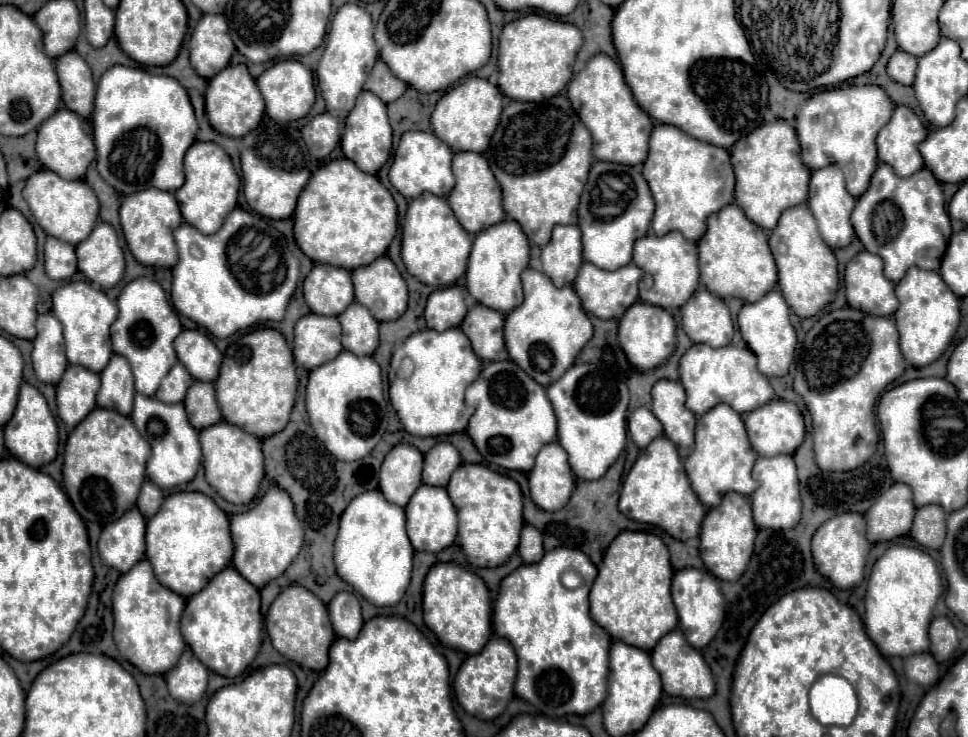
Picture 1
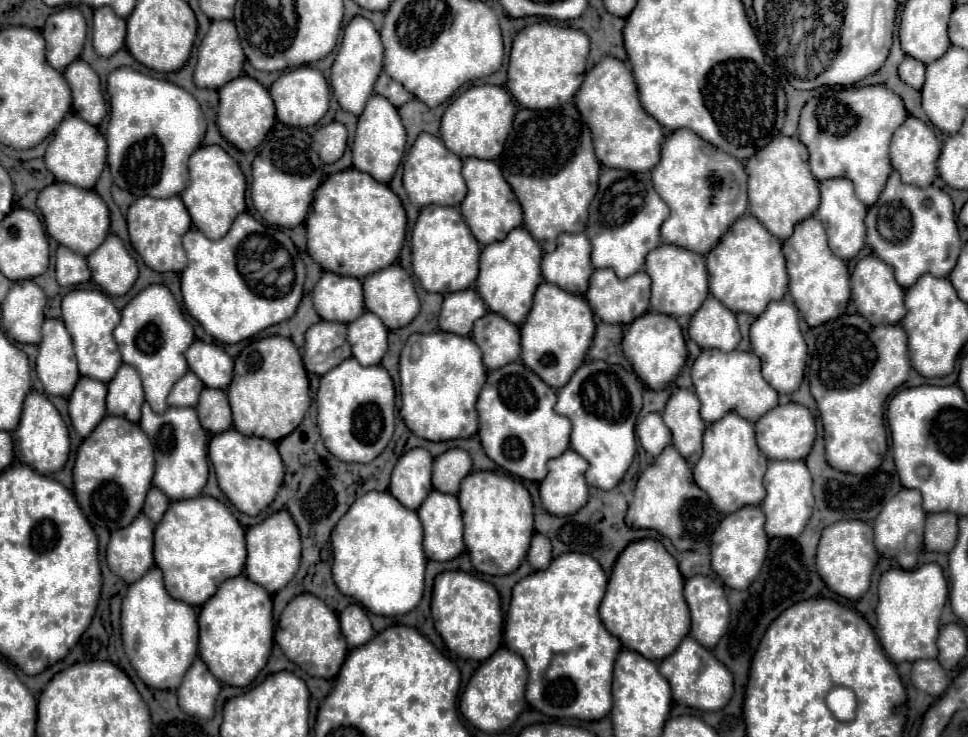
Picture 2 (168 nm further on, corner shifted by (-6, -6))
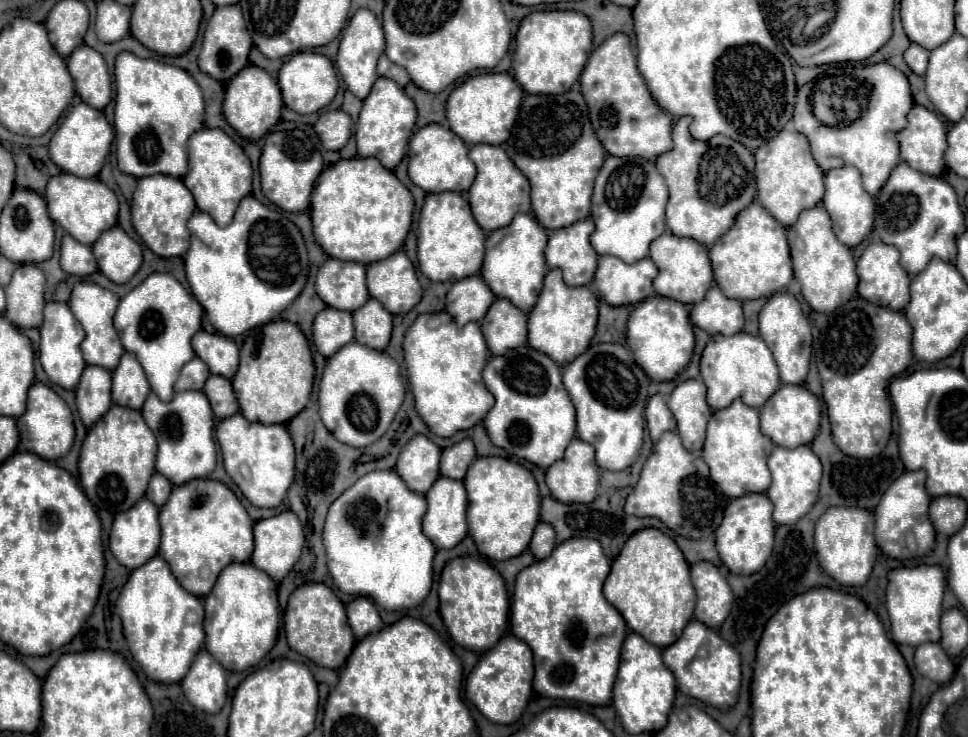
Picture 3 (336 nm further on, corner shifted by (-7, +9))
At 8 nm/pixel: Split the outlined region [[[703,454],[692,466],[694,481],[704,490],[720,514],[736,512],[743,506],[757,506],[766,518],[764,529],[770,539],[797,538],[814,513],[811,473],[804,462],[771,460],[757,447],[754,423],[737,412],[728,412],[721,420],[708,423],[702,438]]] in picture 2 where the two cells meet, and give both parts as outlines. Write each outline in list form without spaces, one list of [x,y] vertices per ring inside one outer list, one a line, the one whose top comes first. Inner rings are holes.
[[[728,412],[721,420],[708,423],[702,438],[703,454],[692,466],[694,481],[704,490],[720,514],[736,512],[743,506],[760,507],[766,491],[763,476],[768,458],[757,447],[754,423],[745,420],[737,412]]]
[[[771,460],[768,461],[763,484],[766,495],[760,504],[766,518],[764,529],[770,539],[776,537],[797,538],[803,533],[814,513],[814,491],[811,473],[804,462]]]

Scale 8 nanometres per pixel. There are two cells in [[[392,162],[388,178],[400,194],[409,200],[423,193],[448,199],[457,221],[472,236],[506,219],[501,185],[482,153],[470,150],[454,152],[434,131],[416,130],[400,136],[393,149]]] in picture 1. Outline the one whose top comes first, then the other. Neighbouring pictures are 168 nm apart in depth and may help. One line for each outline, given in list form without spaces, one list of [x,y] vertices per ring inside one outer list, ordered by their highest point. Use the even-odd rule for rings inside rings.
[[[432,130],[404,132],[393,149],[393,164],[391,164],[388,178],[391,185],[409,200],[418,198],[423,193],[431,193],[448,199],[456,183],[452,172],[453,156],[454,151]]]
[[[470,150],[454,152],[452,172],[456,183],[448,196],[448,204],[466,232],[474,236],[489,228],[489,226],[506,219],[502,205],[501,185],[495,179],[489,162],[483,157],[482,153],[471,152]]]

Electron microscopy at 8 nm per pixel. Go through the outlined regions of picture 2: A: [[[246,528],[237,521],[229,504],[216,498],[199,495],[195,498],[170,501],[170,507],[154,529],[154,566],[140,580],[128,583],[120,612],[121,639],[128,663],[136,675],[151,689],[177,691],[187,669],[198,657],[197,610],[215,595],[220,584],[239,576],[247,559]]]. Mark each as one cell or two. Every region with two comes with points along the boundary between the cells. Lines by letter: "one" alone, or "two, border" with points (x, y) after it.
A: two, border (154, 564), (162, 574), (163, 585), (166, 591), (172, 597), (198, 608)

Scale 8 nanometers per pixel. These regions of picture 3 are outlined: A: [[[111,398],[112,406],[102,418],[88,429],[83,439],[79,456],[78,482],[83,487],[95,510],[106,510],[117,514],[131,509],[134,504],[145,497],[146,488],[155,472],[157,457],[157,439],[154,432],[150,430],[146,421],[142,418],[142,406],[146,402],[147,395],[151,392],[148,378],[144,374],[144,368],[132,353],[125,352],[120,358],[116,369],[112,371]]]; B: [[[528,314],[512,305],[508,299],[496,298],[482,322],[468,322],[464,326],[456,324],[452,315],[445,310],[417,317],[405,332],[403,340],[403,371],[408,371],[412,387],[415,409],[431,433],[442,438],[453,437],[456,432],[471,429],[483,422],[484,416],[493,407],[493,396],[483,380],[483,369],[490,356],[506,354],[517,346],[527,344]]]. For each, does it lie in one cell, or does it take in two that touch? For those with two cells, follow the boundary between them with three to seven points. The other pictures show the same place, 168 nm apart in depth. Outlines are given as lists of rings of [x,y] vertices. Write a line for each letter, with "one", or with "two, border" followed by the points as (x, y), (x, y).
A: two, border (113, 404), (121, 404), (140, 410)
B: two, border (479, 322), (480, 331), (490, 355)

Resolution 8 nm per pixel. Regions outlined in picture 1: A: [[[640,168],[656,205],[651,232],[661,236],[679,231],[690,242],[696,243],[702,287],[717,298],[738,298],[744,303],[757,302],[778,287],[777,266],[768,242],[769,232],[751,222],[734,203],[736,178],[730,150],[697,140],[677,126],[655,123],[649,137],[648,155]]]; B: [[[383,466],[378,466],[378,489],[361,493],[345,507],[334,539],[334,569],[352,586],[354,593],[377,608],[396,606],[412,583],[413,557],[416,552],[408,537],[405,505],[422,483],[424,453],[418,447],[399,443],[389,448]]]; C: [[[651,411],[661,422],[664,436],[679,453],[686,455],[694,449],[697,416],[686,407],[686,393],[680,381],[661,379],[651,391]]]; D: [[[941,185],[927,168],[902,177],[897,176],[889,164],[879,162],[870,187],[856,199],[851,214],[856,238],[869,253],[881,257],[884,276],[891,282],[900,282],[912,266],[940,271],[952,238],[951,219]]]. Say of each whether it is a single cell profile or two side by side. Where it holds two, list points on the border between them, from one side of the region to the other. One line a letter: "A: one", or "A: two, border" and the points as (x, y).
A: two, border (733, 203), (724, 205), (707, 218), (706, 229), (696, 242)
B: two, border (378, 488), (389, 501), (403, 507)
C: one
D: one

